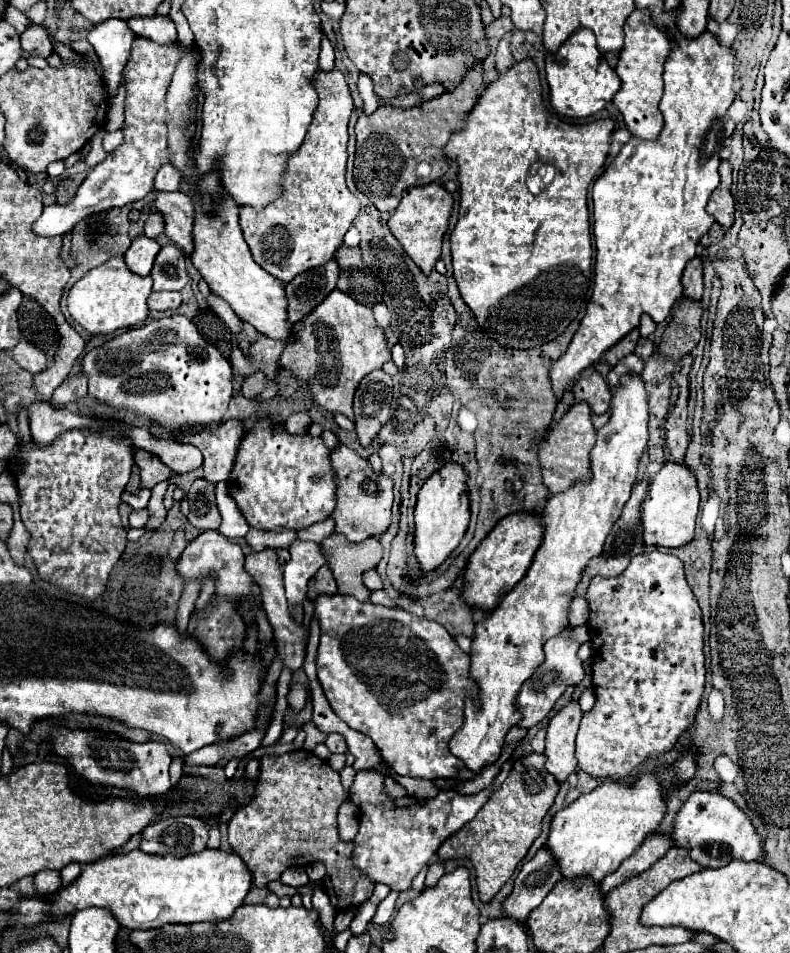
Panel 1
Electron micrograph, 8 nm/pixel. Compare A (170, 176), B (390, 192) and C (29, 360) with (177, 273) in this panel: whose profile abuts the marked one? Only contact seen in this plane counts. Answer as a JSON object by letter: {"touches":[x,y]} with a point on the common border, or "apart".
{"A":"apart","B":"apart","C":"apart"}

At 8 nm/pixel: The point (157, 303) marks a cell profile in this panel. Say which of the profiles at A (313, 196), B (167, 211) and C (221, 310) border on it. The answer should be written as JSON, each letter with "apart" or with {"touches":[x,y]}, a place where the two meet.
{"A":"apart","B":"apart","C":"apart"}

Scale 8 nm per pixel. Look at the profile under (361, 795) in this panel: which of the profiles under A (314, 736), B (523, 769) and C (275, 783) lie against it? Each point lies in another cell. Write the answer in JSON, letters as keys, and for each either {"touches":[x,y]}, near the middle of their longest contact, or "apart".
{"A":"apart","B":{"touches":[476,813]},"C":{"touches":[357,868]}}

